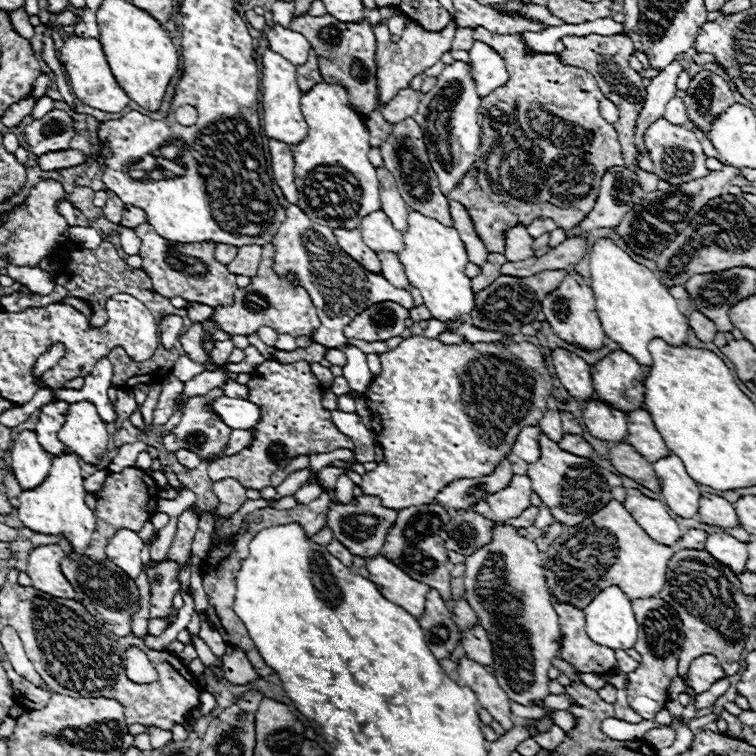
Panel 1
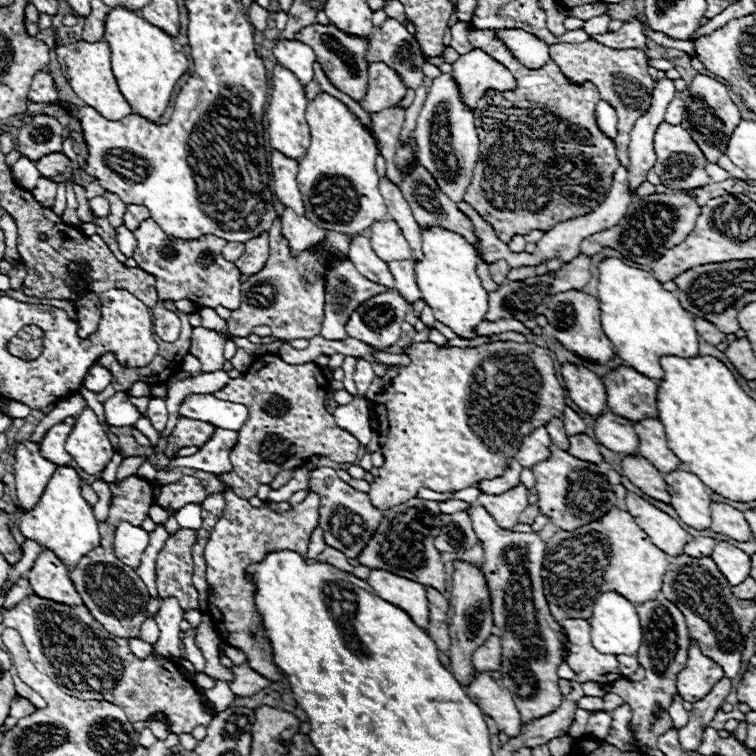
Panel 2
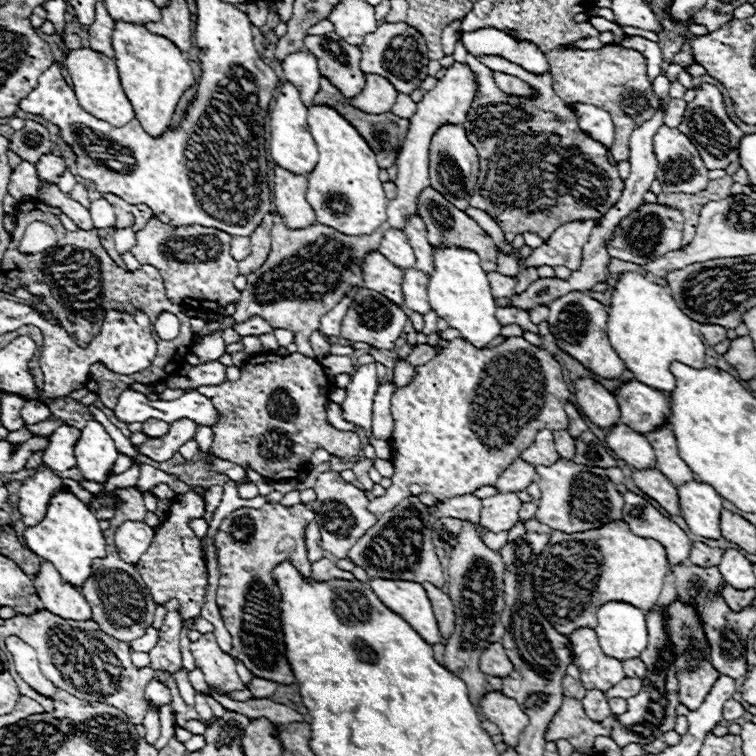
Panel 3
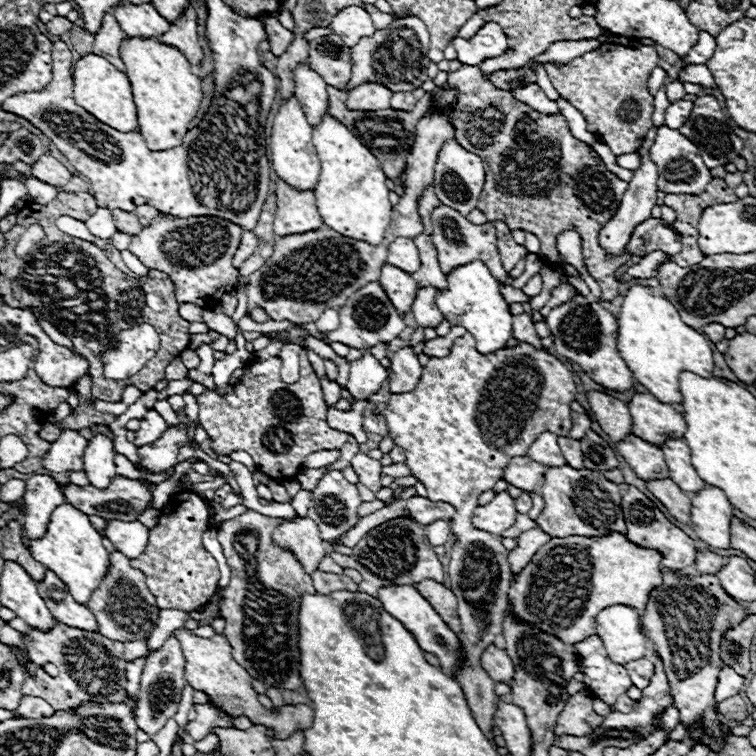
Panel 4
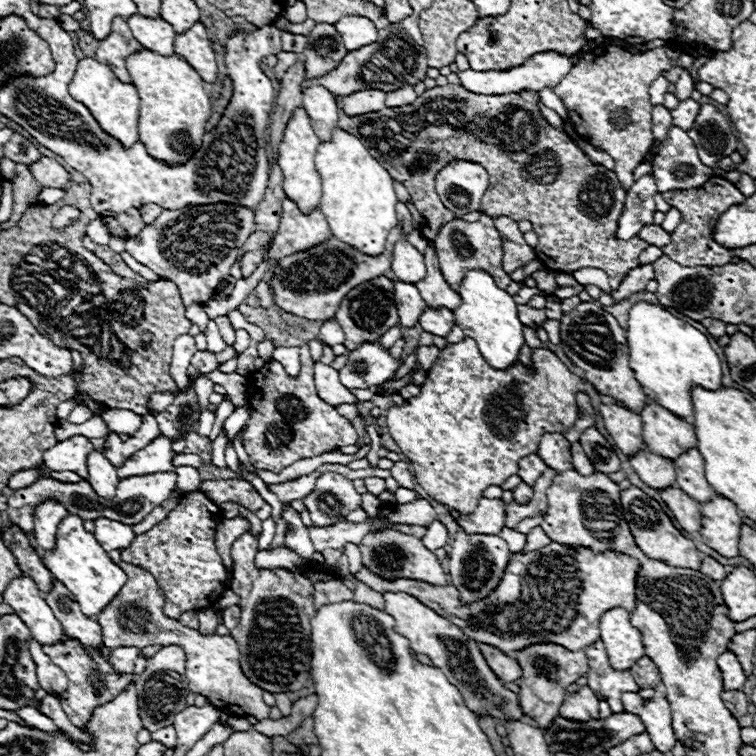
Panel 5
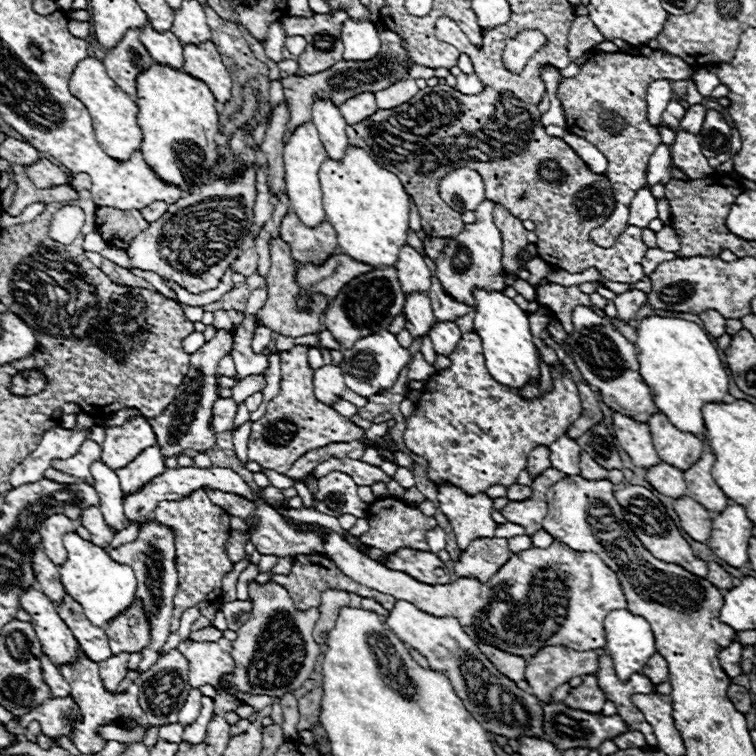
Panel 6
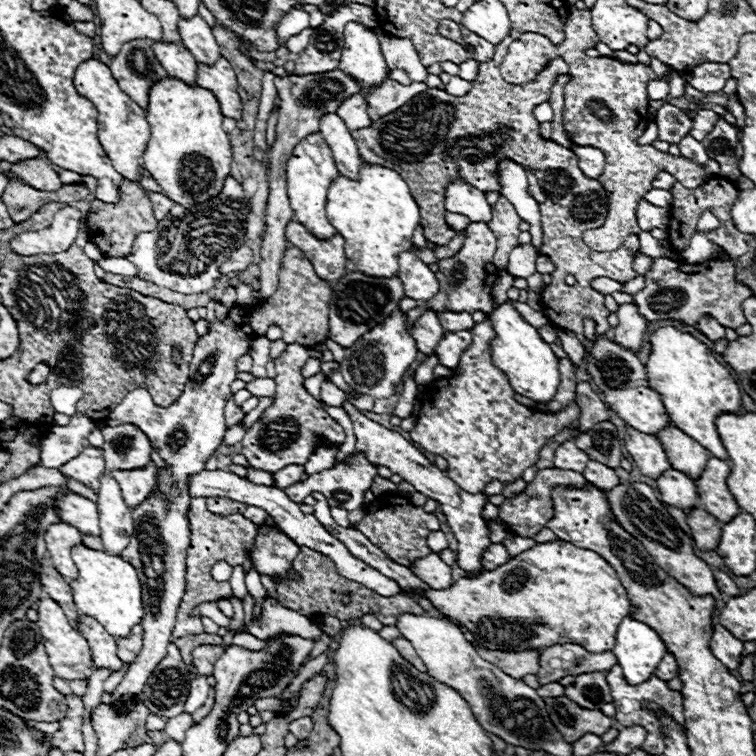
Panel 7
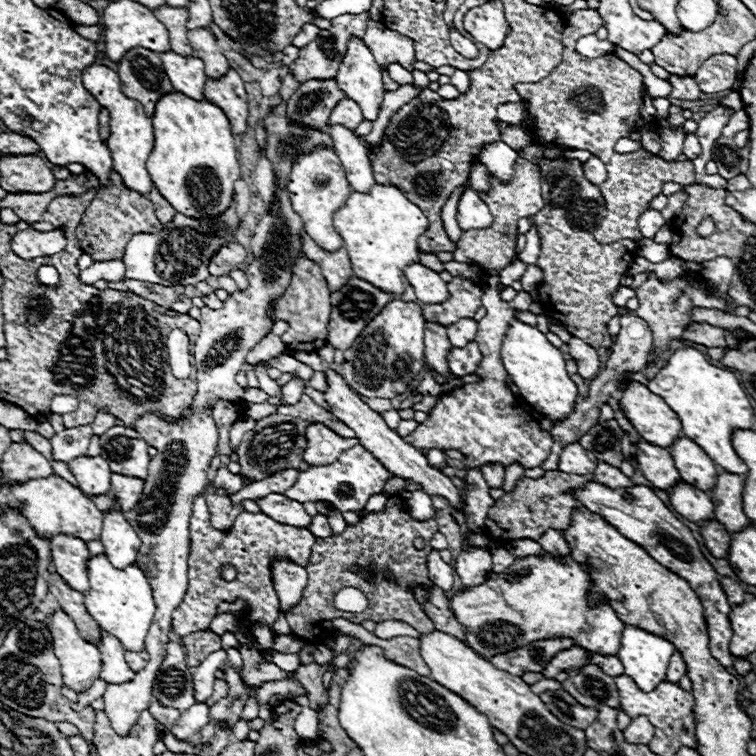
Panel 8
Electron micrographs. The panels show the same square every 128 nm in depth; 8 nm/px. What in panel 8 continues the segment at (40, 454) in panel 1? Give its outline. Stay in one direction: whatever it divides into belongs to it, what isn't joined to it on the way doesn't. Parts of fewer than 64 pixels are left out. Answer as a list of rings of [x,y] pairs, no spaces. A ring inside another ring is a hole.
[[[56,534],[50,540],[50,550],[52,550],[52,562],[56,566],[56,572],[68,582],[68,586],[72,586],[74,590],[86,592],[90,586],[88,574],[84,568],[84,562],[90,556],[86,542],[76,536]]]

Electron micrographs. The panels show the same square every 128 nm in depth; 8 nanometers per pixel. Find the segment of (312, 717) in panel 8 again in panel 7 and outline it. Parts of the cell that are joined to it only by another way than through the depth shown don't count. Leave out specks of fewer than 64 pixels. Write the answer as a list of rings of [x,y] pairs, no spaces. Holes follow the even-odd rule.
[[[308,716],[298,718],[298,720],[292,720],[292,722],[288,724],[288,730],[290,730],[294,736],[298,736],[298,740],[308,738],[310,732],[312,732],[312,720],[310,720]]]

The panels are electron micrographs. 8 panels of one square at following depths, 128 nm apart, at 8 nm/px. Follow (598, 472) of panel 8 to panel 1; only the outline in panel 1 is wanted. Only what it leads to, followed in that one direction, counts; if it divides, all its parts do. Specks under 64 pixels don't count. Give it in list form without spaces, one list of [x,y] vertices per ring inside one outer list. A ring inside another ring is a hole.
[[[550,396],[548,398],[548,410],[544,412],[544,418],[538,422],[538,426],[540,426],[540,430],[548,436],[548,438],[552,438],[554,442],[558,442],[560,438],[562,438],[562,422],[560,422],[560,410],[556,408],[556,400],[554,400],[554,396]]]

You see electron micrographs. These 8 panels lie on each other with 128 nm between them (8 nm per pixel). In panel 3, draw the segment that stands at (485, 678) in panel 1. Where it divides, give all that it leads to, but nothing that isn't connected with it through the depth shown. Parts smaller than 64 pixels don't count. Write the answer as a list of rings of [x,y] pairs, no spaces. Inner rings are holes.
[[[490,690],[480,700],[480,708],[482,708],[482,714],[500,728],[504,742],[508,746],[516,746],[520,732],[528,724],[528,716],[522,712],[520,704],[504,696],[502,692]]]

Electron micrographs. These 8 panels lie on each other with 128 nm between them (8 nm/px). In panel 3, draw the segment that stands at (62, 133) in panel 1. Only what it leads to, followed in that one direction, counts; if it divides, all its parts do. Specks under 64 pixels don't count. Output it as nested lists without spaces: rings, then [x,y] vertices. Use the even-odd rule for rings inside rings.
[[[26,120],[22,130],[16,130],[10,138],[10,150],[14,150],[22,160],[36,164],[40,154],[50,154],[54,150],[54,142],[50,140],[50,132],[46,126]]]

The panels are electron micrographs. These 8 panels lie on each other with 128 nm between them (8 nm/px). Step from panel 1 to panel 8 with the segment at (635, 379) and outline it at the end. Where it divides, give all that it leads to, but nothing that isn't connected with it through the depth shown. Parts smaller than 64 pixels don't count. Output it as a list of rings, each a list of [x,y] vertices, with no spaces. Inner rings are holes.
[[[678,436],[668,446],[668,452],[672,454],[676,470],[680,472],[680,478],[684,478],[684,482],[696,482],[696,486],[700,486],[702,490],[710,490],[714,486],[716,464],[696,442],[688,440],[686,436]]]

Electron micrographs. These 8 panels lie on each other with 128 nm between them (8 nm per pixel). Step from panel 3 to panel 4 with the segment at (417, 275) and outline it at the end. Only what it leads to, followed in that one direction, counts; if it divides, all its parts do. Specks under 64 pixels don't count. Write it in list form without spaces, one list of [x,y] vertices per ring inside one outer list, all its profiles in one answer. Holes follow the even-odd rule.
[[[418,286],[418,290],[416,290],[416,300],[412,304],[412,314],[414,314],[416,322],[424,328],[438,326],[444,320],[444,316],[440,314],[440,310],[434,304],[434,294],[436,294],[436,288],[432,288],[432,286],[428,286],[428,288]]]

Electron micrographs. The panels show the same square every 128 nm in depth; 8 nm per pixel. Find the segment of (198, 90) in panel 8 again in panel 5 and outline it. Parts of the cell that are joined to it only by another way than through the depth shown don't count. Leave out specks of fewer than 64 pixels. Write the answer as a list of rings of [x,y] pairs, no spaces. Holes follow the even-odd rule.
[[[134,14],[128,20],[128,26],[132,30],[132,34],[136,36],[136,40],[148,48],[148,50],[156,50],[164,56],[174,54],[174,30],[168,22],[164,22],[162,18],[148,18],[142,14]]]

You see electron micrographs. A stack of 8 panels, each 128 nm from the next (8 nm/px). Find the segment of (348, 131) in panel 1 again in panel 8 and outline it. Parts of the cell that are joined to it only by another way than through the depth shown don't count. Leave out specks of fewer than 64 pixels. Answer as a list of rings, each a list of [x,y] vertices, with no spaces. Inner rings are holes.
[[[374,184],[368,194],[350,192],[346,204],[334,212],[332,222],[344,240],[354,276],[398,296],[408,288],[404,266],[418,262],[418,236],[428,228],[428,220],[416,204],[404,198],[400,188]]]

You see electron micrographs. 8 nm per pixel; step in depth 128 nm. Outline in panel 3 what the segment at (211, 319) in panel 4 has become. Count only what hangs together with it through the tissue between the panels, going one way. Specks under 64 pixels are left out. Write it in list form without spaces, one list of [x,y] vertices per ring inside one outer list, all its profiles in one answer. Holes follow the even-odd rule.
[[[252,316],[248,322],[234,324],[232,328],[234,328],[240,336],[260,336],[260,334],[268,334],[268,332],[274,330],[268,322],[264,322],[264,318],[256,318],[256,316]]]

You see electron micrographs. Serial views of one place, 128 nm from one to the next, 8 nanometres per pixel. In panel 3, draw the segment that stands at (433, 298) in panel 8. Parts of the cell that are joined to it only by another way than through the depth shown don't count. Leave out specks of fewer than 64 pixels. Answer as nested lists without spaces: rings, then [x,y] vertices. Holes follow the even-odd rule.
[[[388,230],[384,232],[384,238],[378,246],[378,252],[384,254],[384,258],[388,258],[388,262],[392,262],[398,268],[412,268],[416,262],[414,250],[408,244],[408,238],[402,230]]]

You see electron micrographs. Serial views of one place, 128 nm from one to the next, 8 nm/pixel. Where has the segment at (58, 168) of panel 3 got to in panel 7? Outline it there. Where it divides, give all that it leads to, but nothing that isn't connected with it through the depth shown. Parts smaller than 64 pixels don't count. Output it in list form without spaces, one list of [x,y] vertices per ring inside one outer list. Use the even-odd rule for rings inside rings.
[[[42,158],[12,164],[12,172],[8,174],[8,178],[20,178],[22,182],[28,182],[28,186],[46,192],[54,192],[62,186],[58,172],[50,166],[48,160]]]

